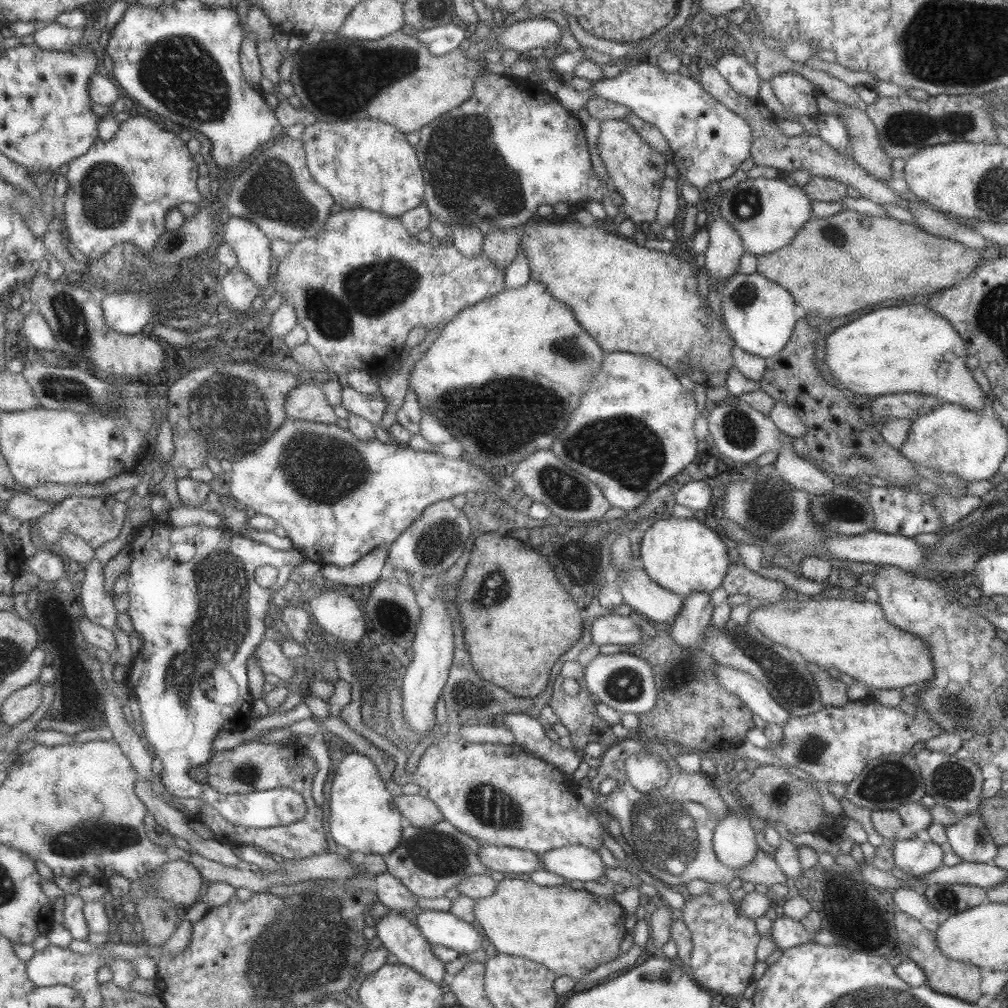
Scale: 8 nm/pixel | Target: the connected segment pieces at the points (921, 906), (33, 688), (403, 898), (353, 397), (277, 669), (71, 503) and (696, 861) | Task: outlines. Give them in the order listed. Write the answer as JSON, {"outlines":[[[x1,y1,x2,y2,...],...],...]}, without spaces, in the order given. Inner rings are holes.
{"outlines":[[[903,886,892,890,892,894,897,910,911,915,921,923,938,922,936,910,929,905,927,898,919,890]],[[38,681,13,693,2,705,1,719,11,727,19,723,28,723,41,704,43,704,43,688,45,685]],[[389,873,376,874,374,881,377,900,388,909,402,913,417,906,417,896]],[[343,385,340,394,340,406,347,412,367,420,373,427,380,426,386,403,380,393,361,394,355,389]],[[269,634,257,646,257,650,253,652,252,656,257,661,263,675,271,674,281,680,281,683,285,683,295,675,295,670,293,670,292,660,287,659,282,654,279,642,280,639]],[[112,495,99,497,68,496,54,503,32,527,37,527,38,532,48,544,57,544,59,537,64,532,70,532,84,540,94,550,104,542,113,540,119,533,123,524,125,504,115,500]],[[632,736,611,745,596,761,597,774,587,781,587,787,596,798,596,805,604,815,613,816,622,830,617,843,625,855,636,861,644,877,655,877,666,886,685,884,693,879,716,882,727,885,733,878,742,882,763,884,768,890,773,884,785,884,786,876,779,870,774,860,752,860,743,868,727,868,721,864,712,849,712,832,720,820,726,817,729,809,716,789,711,776,698,772,687,774,673,763,673,757,667,753,667,743,635,742,639,737],[639,752,659,757,669,769,668,781,657,790,647,792,633,788,625,775,625,759],[605,778,613,778,617,785,607,795,598,793,598,784]]]}

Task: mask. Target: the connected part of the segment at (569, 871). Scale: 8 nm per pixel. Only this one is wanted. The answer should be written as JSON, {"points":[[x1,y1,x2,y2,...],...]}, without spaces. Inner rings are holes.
{"points":[[577,844,554,848,539,857,541,869,561,876,568,883,571,880,597,880,606,869,597,851]]}

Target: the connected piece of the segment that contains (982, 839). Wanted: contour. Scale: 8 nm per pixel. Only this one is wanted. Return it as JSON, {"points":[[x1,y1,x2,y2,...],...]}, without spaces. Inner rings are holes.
{"points":[[977,811,960,817,955,824,945,826,945,832,949,849,961,858,961,862,994,864,998,846,991,840]]}

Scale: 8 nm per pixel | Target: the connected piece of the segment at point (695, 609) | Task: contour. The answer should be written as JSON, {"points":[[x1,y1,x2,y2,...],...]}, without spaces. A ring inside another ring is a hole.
{"points":[[692,592,689,596,683,599,683,604,681,606,681,611,679,615,675,617,675,622,673,622,673,628,668,630,673,643,677,643,679,647,687,649,697,649,703,651,703,635,707,631,707,627,710,624,710,617,713,611,711,607,710,598,707,592]]}

